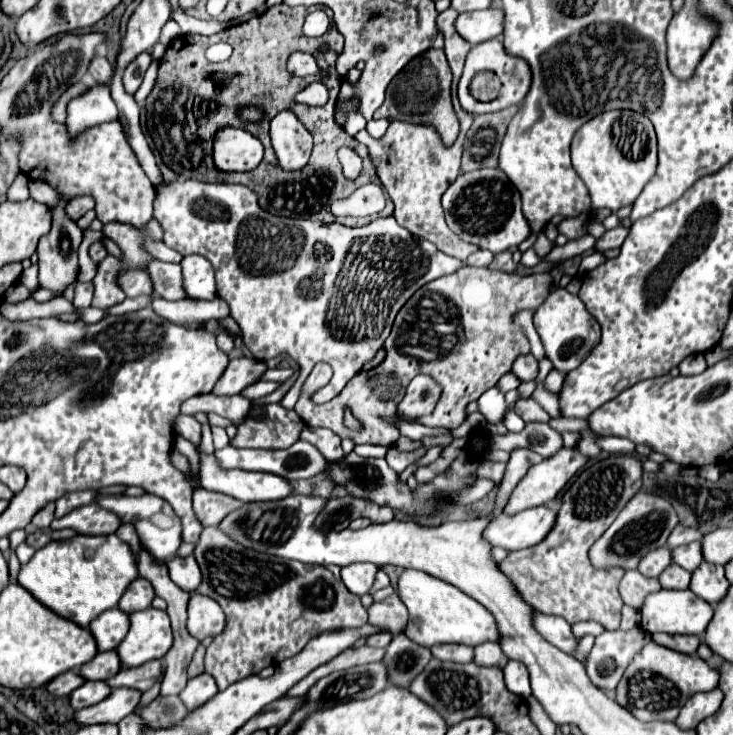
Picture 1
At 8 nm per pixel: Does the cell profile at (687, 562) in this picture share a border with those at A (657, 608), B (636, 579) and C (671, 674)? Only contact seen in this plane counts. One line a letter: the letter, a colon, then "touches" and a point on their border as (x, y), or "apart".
A: apart
B: apart
C: apart

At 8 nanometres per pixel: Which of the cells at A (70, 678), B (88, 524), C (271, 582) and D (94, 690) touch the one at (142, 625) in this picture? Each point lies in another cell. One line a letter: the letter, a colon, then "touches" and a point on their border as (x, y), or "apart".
A: apart
B: apart
C: apart
D: apart

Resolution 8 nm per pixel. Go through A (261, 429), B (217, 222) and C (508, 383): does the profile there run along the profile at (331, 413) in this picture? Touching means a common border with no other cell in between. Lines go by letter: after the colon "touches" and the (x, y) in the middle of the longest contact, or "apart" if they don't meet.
A: touches (299, 417)
B: touches (324, 385)
C: touches (502, 375)

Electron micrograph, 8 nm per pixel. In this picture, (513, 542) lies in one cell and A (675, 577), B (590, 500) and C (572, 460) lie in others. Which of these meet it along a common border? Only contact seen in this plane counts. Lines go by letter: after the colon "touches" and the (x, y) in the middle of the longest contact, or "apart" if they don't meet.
A: apart
B: touches (544, 539)
C: touches (524, 509)

